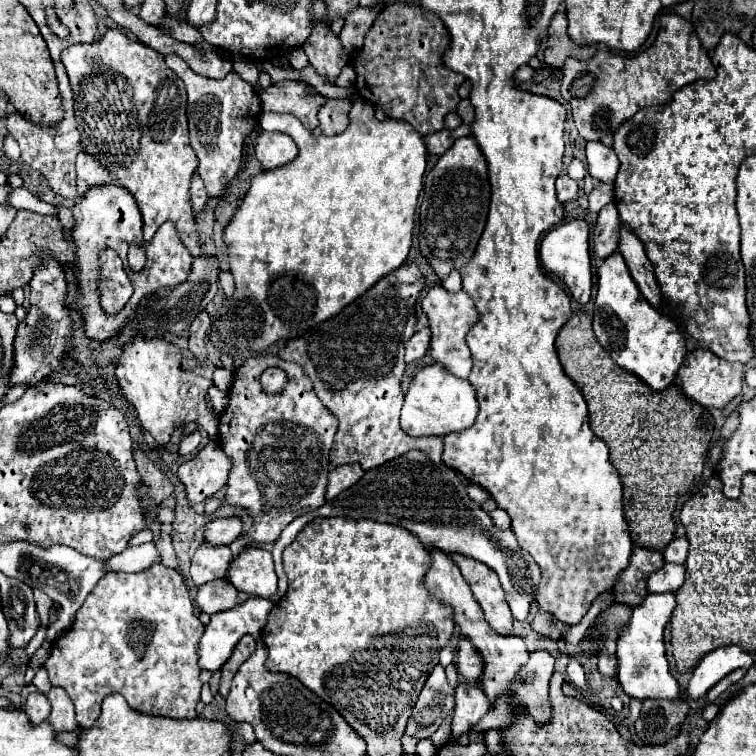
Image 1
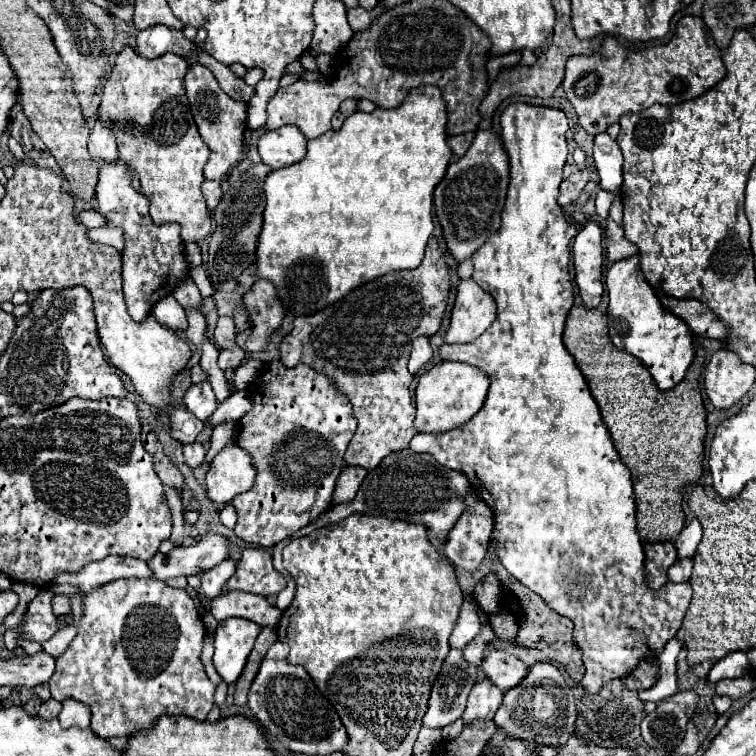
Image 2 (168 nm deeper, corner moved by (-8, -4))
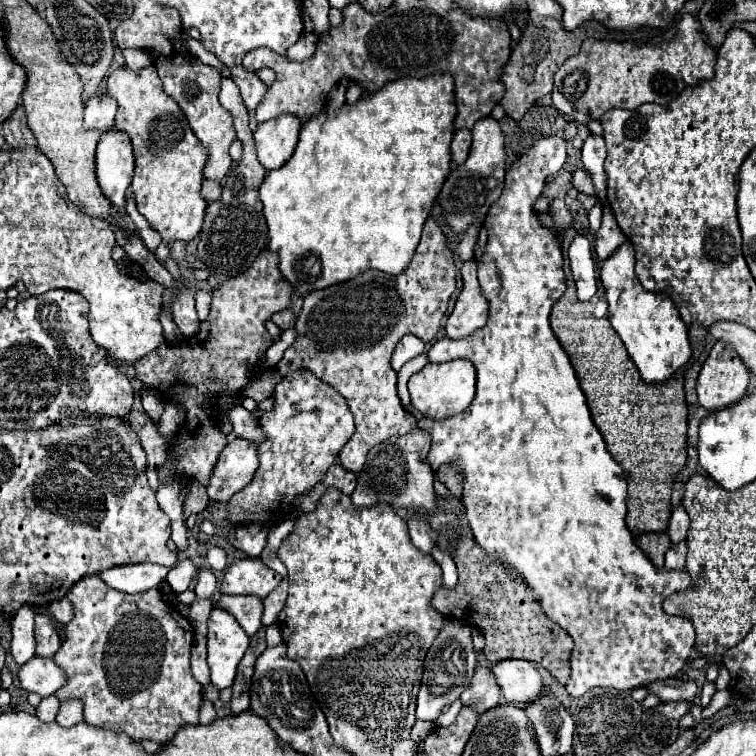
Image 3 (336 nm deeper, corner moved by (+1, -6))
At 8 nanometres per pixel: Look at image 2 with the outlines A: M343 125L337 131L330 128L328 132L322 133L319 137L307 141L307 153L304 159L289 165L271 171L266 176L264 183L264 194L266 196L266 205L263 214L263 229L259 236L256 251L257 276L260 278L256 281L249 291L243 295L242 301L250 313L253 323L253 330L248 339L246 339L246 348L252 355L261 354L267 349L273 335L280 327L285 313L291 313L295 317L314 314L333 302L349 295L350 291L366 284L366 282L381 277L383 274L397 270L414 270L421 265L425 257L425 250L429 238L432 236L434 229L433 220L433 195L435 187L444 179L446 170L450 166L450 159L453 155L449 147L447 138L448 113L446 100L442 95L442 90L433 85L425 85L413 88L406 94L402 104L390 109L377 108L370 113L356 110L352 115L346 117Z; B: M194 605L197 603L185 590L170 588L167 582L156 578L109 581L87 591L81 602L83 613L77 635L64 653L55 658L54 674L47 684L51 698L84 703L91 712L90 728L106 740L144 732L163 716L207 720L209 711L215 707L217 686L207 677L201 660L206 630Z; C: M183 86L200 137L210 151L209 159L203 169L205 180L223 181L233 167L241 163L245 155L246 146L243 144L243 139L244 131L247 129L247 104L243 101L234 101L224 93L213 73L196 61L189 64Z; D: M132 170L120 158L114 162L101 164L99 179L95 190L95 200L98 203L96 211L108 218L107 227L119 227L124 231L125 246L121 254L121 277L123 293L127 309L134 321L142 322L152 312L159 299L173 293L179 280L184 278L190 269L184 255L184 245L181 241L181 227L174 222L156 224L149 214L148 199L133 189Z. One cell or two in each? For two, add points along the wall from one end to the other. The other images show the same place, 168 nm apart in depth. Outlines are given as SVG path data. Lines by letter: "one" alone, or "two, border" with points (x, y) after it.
A: two, border (260, 279), (267, 279), (275, 287), (285, 312)
B: one
C: one
D: one

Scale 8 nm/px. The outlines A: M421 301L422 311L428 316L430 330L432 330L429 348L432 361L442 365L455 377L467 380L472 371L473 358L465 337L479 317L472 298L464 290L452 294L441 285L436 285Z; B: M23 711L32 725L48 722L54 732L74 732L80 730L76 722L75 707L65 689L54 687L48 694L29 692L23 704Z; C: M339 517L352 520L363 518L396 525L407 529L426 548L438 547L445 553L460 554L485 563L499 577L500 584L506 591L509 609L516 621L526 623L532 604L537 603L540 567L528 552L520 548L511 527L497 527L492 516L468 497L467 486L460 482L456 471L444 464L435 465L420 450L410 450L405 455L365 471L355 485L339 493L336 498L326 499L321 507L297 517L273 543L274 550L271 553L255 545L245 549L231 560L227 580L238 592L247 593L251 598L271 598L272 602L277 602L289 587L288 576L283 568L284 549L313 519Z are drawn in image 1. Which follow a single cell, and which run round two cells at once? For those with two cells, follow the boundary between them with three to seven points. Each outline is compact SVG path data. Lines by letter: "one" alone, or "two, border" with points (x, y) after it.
A: one
B: two, border (46, 694), (45, 697), (50, 706), (47, 721)
C: two, border (272, 552), (273, 570), (277, 576), (277, 590), (271, 598)

